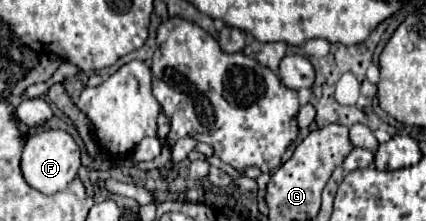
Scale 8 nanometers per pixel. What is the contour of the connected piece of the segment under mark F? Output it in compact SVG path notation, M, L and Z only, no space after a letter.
M48 129L34 133L26 139L26 147L22 151L22 173L30 187L50 195L68 187L68 183L76 177L80 169L80 147L74 137L64 129Z

